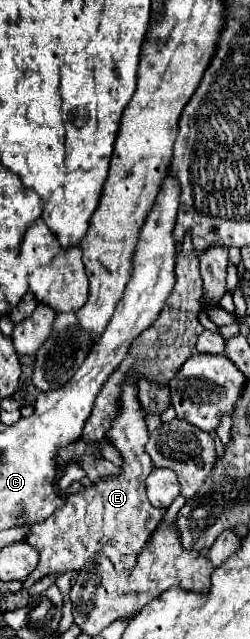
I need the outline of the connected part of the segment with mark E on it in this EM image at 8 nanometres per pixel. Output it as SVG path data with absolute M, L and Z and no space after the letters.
M125 381L121 387L121 397L119 397L119 415L117 419L113 419L111 429L107 431L107 439L113 445L113 449L119 453L121 457L121 467L117 475L111 475L107 479L101 479L97 483L85 485L79 493L69 495L63 503L63 507L59 507L55 511L55 515L49 515L43 523L35 523L31 525L29 531L29 543L33 547L39 549L39 565L37 569L27 577L27 581L23 583L25 589L29 589L35 581L39 581L45 575L51 573L65 573L67 569L75 569L81 571L87 563L87 559L91 559L95 553L105 553L113 565L117 569L133 569L137 563L137 555L141 551L141 547L147 543L149 535L157 529L159 521L165 515L165 509L159 507L151 507L149 499L146 497L145 480L153 469L153 461L145 451L147 445L147 425L145 425L145 415L143 415L143 407L139 407L139 399L137 399L137 387L131 381Z

